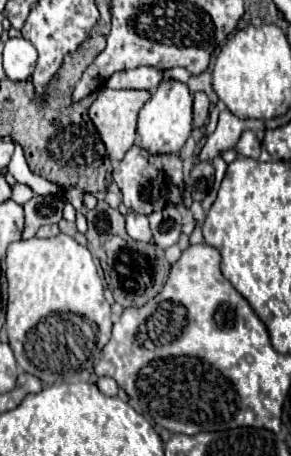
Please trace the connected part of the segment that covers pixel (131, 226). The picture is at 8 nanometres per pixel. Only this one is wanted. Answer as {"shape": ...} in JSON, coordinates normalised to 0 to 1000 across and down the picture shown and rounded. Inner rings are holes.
{"shape":[[[447,463],[433,471],[433,507],[454,524],[467,529],[522,529],[522,511],[515,511],[515,493],[509,493],[509,476],[502,471],[481,471],[467,463]]]}

